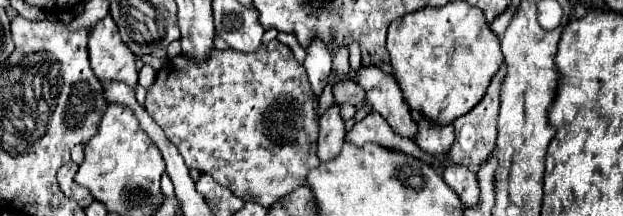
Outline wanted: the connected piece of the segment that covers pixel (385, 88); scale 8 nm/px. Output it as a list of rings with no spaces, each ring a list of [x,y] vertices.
[[[361,65],[357,71],[357,85],[365,91],[367,103],[387,119],[395,133],[409,139],[417,133],[417,123],[409,115],[409,105],[391,75],[383,73],[377,65]]]

